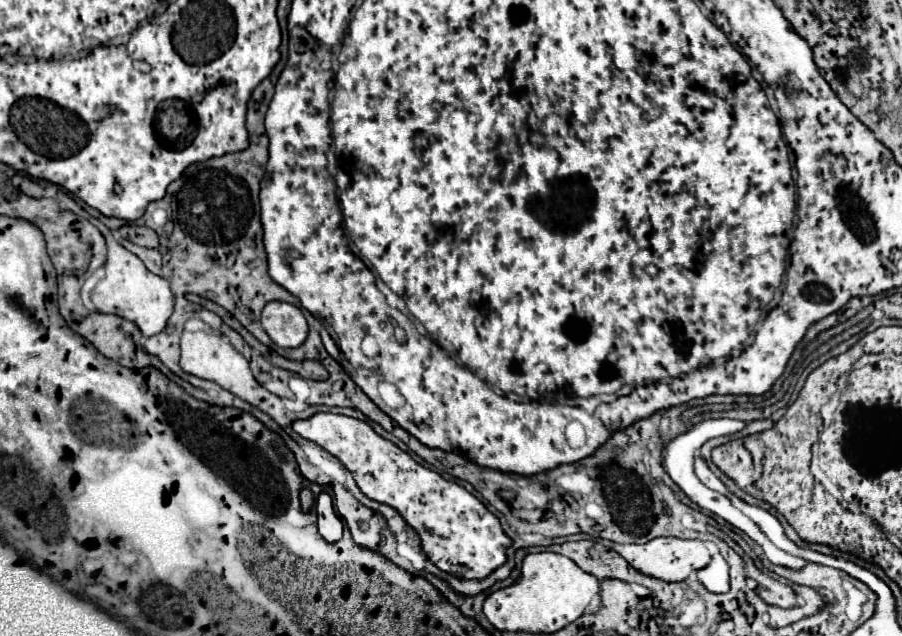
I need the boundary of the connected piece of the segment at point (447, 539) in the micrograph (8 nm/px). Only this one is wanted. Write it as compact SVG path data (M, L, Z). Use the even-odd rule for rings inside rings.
M319 412L309 420L297 420L293 424L293 430L297 434L301 434L303 438L325 448L337 460L341 460L341 464L353 474L353 478L355 478L355 482L357 482L357 486L361 488L363 494L367 494L371 500L385 502L385 504L393 506L405 518L405 522L417 530L417 534L423 540L423 550L427 552L429 560L435 566L439 566L441 570L451 572L453 568L449 568L449 566L463 566L463 568L469 568L471 572L455 572L455 574L465 576L467 580L471 580L471 578L483 580L495 568L505 564L505 560L507 560L505 550L511 546L511 540L503 534L497 516L491 514L485 508L485 504L481 504L463 486L459 486L451 480L445 480L441 474L417 464L407 452L399 450L391 440L385 440L383 436L379 436L367 422L357 420L357 418L349 418L349 416L343 416L343 414Z

